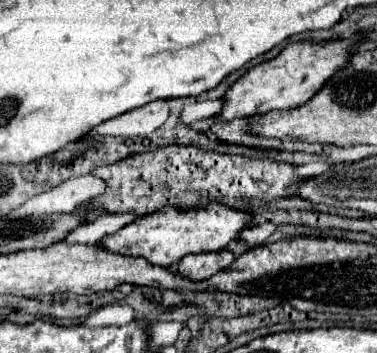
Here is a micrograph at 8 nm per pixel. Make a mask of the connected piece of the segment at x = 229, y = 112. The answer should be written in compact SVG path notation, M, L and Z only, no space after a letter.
M356 37L350 39L338 39L328 43L290 43L286 45L278 57L270 61L262 61L260 65L248 69L236 83L228 87L224 93L222 109L216 113L218 123L228 123L232 119L240 117L252 117L262 115L274 109L296 109L304 105L320 89L322 81L328 81L328 77L348 61L352 47L356 43Z

